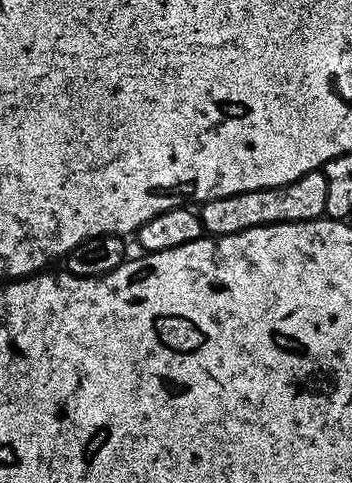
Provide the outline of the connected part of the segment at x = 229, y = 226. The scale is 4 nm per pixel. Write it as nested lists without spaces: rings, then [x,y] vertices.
[[[323,171],[307,172],[294,182],[281,188],[246,190],[242,194],[230,194],[226,198],[210,198],[199,205],[200,221],[205,233],[210,236],[238,234],[254,226],[285,224],[286,222],[306,222],[318,220],[326,210],[326,178]]]

